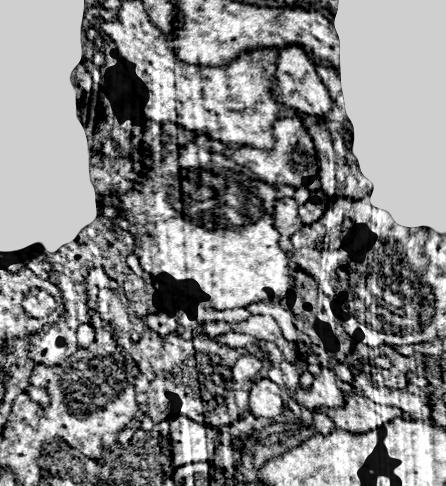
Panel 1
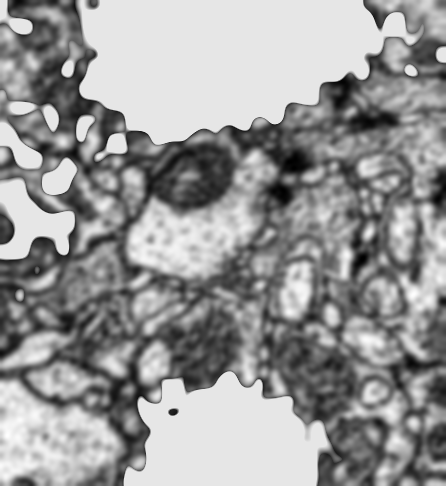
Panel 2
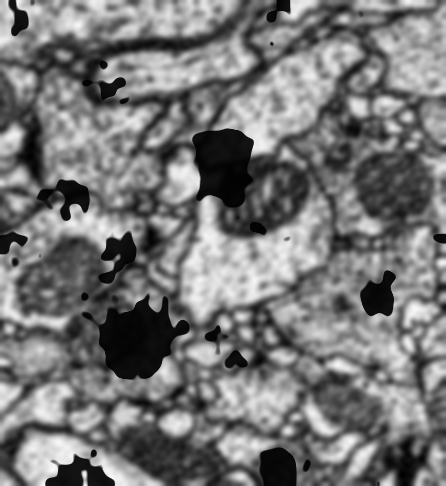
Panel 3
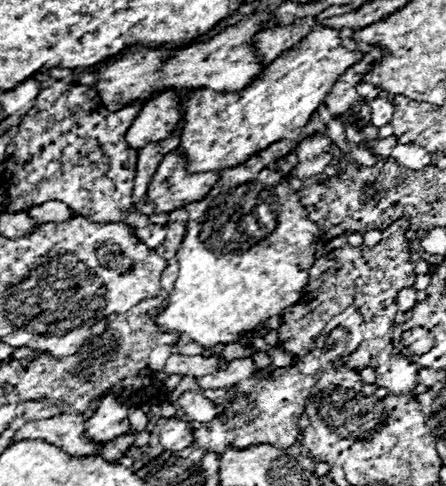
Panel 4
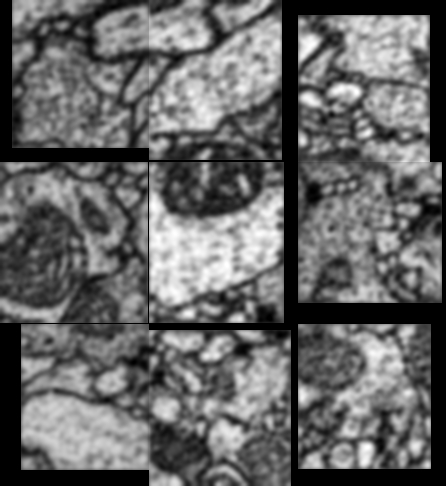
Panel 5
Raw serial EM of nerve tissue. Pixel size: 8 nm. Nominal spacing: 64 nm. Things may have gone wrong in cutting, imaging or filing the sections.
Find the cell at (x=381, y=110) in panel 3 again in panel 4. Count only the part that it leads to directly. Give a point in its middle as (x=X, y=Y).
(x=381, y=109)

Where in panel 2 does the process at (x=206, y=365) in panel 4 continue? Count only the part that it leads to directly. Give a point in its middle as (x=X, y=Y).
(x=149, y=302)

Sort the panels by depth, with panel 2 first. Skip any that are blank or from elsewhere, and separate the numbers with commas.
2, 1, 4, 5, 3

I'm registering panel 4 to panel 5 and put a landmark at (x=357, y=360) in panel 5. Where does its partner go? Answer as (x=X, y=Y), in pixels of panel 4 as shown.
(x=375, y=411)

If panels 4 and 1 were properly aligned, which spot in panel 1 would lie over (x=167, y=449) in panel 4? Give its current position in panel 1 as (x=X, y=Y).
(x=277, y=412)

